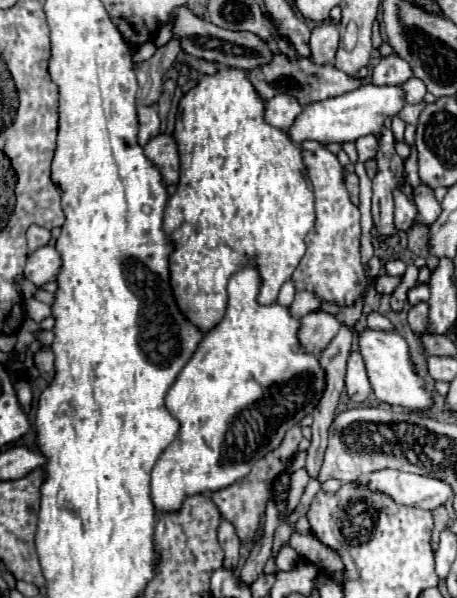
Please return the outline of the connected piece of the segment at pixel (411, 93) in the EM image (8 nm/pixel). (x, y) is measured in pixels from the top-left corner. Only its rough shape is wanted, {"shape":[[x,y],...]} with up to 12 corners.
{"shape":[[420,78],[404,84],[408,88],[408,102],[416,104],[424,100],[426,84]]}

